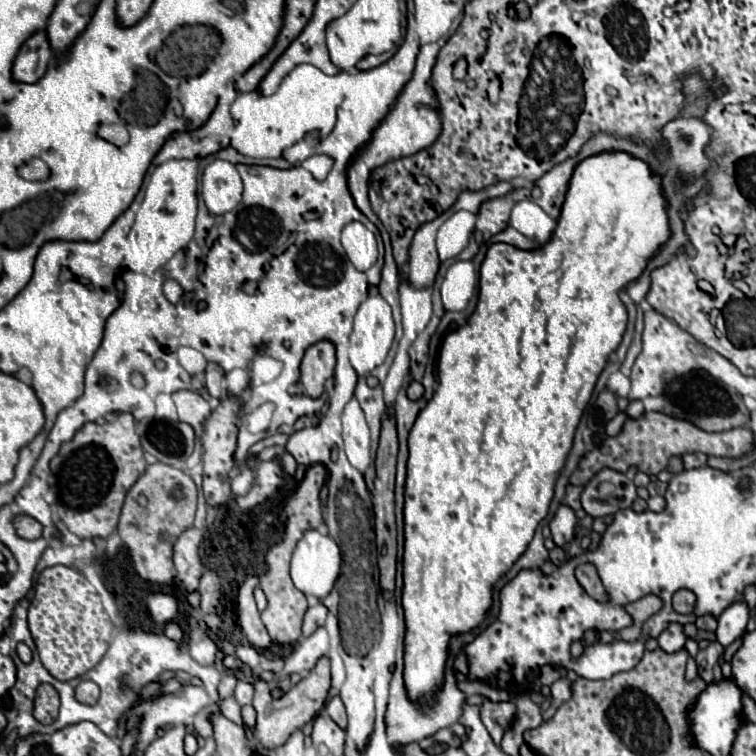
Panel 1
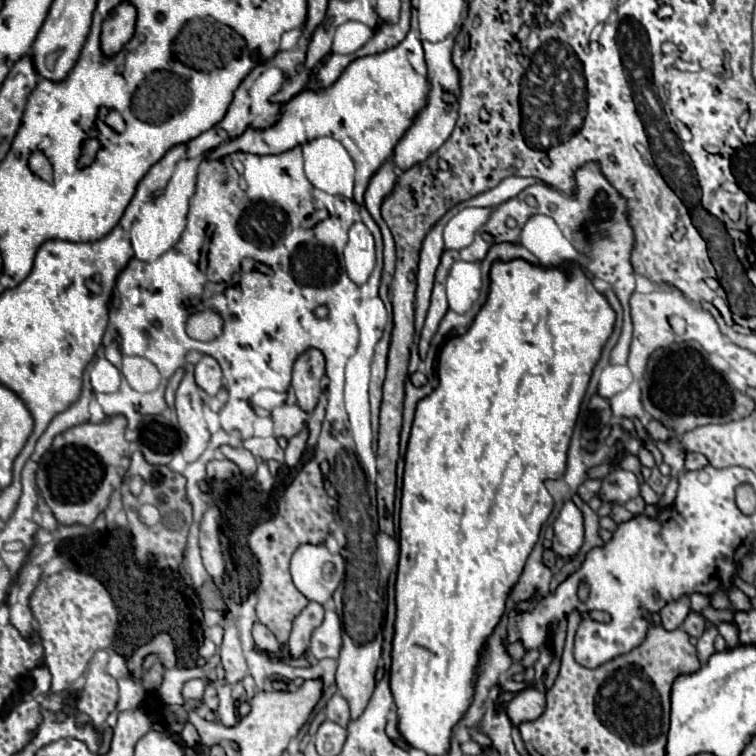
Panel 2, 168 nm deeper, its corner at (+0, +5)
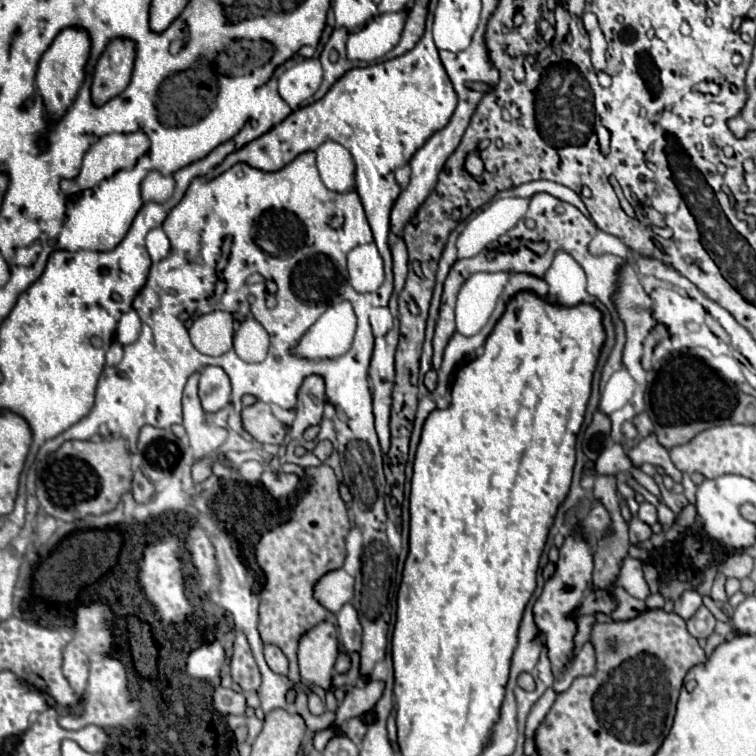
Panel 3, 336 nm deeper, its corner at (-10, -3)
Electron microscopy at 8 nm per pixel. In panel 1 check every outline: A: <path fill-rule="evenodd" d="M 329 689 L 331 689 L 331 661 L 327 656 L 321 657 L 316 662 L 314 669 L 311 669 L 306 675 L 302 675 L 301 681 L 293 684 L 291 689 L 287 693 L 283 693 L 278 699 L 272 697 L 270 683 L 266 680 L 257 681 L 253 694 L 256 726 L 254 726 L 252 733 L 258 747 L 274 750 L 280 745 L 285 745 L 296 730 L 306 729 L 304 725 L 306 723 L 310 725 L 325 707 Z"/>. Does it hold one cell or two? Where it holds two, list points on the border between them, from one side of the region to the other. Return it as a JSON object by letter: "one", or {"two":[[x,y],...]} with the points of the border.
{"A":"one"}

